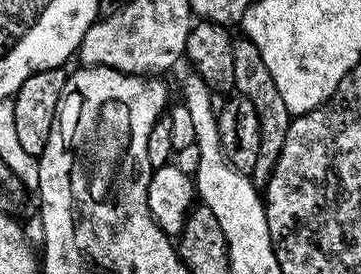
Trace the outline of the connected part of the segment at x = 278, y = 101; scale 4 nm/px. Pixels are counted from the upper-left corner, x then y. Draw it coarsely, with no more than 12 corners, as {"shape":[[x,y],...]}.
{"shape":[[234,39],[236,95],[259,118],[263,186],[285,145],[291,114],[259,46]]}

